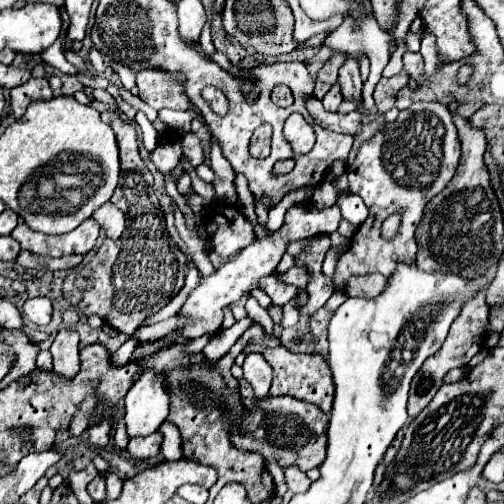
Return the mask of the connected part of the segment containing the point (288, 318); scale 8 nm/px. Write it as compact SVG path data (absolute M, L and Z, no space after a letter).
M291 299L283 305L283 327L291 327L299 321L299 305L297 299Z

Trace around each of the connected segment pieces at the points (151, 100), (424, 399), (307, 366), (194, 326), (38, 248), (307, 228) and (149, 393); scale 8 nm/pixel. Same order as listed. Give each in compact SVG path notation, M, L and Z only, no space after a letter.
M155 69L139 71L137 87L139 87L139 97L149 107L155 107L155 109L169 107L169 109L183 109L183 111L189 107L189 99L179 89L179 85L171 85L171 81L167 81L167 77L163 77L163 73Z
M479 291L475 293L475 297L467 299L463 305L461 305L461 311L459 311L459 317L453 321L451 329L449 329L449 335L443 343L443 347L431 355L419 369L419 373L413 377L411 381L411 389L409 389L409 405L407 405L407 411L409 411L409 417L417 417L417 413L423 411L423 407L429 405L429 401L435 397L437 389L441 387L443 383L443 377L447 371L455 369L455 367L465 367L471 357L483 347L483 337L489 329L489 303L485 301L485 291Z
M247 347L243 353L263 353L269 361L269 365L273 367L273 385L269 395L271 397L281 397L281 395L291 395L295 399L305 399L307 403L319 405L319 409L323 409L323 413L331 411L331 401L333 401L333 381L331 381L331 371L327 369L327 361L321 355L301 355L301 353L291 353L285 347L273 347L273 349L265 349L265 347Z
M255 241L255 245L249 245L239 255L231 257L221 269L217 269L211 277L201 279L199 285L191 291L185 305L181 307L179 315L195 317L197 323L189 323L181 329L181 333L189 339L197 339L203 333L211 333L219 329L219 323L223 319L223 307L239 301L243 295L249 295L253 289L259 287L259 279L269 277L277 263L283 257L283 245L279 241Z
M89 217L83 221L77 229L63 233L63 235L47 235L31 231L25 223L19 223L11 237L21 243L25 251L31 251L35 255L47 255L47 257L65 257L65 255L85 255L89 253L99 237L101 225Z
M295 205L287 209L285 225L275 231L275 237L311 237L311 233L333 233L341 221L337 207L317 209Z
M145 371L125 395L125 429L127 437L145 437L159 431L167 419L169 397L163 389L163 379L157 373Z

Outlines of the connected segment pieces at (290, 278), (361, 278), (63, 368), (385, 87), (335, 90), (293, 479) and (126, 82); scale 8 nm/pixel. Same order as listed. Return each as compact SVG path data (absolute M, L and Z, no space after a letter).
M293 265L293 267L283 275L283 281L289 283L289 285L295 285L295 287L305 287L307 281L309 281L309 273L307 273L301 265Z
M379 273L375 275L357 275L347 281L347 285L341 289L347 297L363 297L363 299L373 299L379 297L387 289L387 279Z
M59 329L49 351L53 355L55 373L73 377L73 373L79 371L79 335L73 329Z
M401 71L399 75L393 75L393 77L381 77L381 81L377 83L377 87L373 91L373 99L377 103L379 113L387 113L391 107L395 107L397 93L407 83L409 83L409 75L405 71Z
M335 83L335 85L331 85L331 89L327 91L327 95L323 97L323 107L327 109L327 111L335 111L339 105L341 105L341 85L339 83Z
M297 467L285 469L285 479L287 479L289 491L293 491L293 493L303 493L303 491L307 491L309 485L311 485L309 477L307 477L303 471L299 471Z
M111 65L111 67L119 73L119 79L121 79L121 83L123 83L125 89L133 89L133 87L135 87L135 71L125 69L125 67L121 67L121 65Z

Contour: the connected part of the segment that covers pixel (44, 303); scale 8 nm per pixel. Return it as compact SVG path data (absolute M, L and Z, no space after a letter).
M47 297L27 299L23 305L23 315L35 325L47 325L51 321L51 301Z

